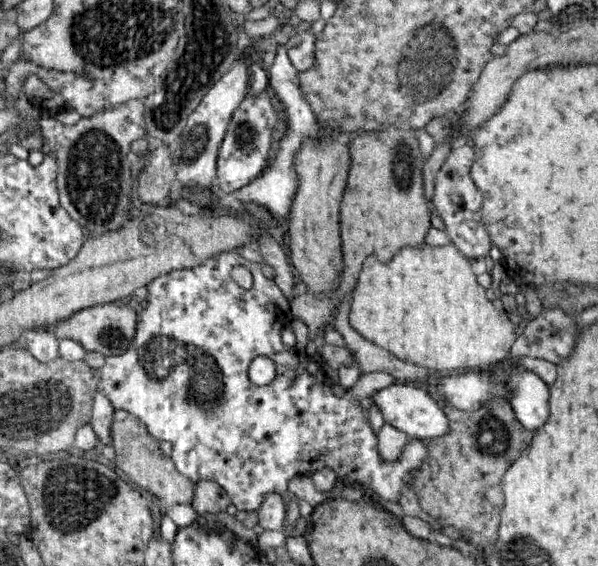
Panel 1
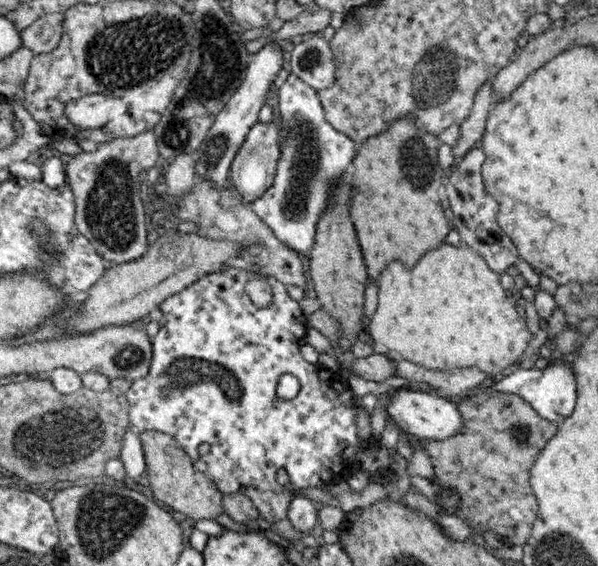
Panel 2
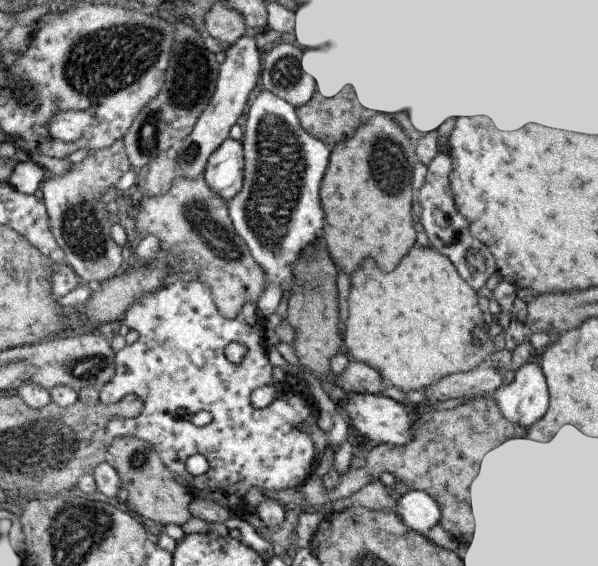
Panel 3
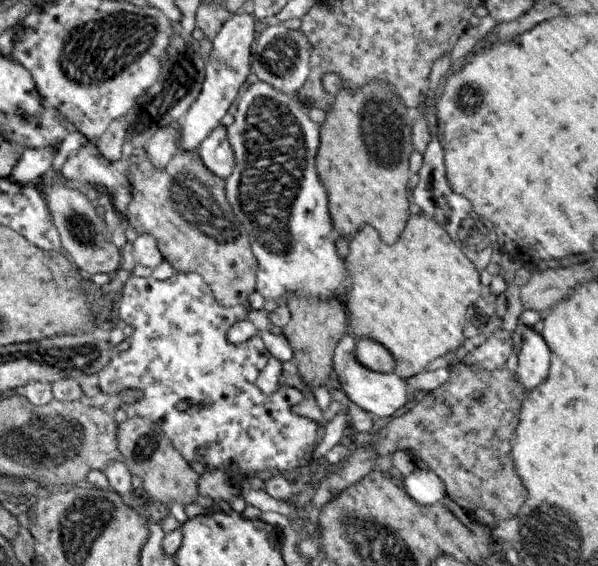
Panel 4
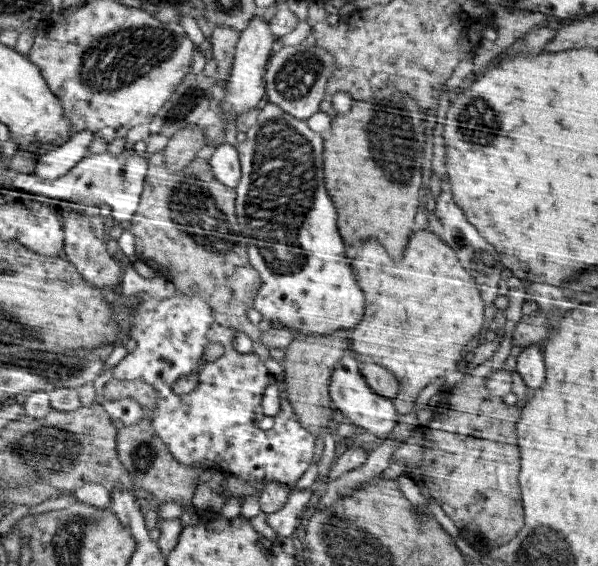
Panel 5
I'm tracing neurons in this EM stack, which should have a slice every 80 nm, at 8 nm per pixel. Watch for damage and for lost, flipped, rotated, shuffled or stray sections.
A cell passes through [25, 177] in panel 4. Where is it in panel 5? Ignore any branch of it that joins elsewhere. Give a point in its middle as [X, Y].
[50, 166]

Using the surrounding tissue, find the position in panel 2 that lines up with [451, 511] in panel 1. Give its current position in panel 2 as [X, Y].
[481, 515]

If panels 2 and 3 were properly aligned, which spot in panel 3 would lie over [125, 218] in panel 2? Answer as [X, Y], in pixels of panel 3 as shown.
[95, 228]

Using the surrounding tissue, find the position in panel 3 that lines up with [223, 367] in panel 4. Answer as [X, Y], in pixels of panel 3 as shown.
[222, 382]

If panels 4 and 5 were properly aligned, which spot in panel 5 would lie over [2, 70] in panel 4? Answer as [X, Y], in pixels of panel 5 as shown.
[13, 76]

